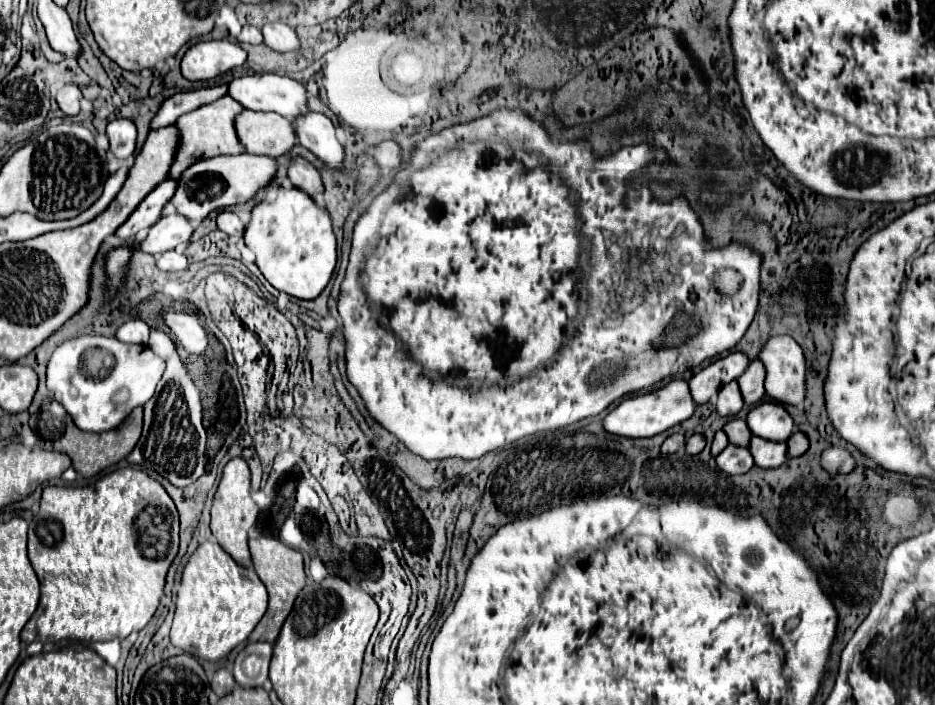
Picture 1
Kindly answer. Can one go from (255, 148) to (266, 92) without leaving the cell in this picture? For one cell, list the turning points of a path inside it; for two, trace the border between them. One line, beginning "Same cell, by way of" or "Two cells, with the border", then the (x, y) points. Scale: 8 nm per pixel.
Two cells, with the border (245, 109), (261, 112), (274, 112), (278, 115), (281, 115), (282, 117), (288, 118), (289, 120), (296, 121)

